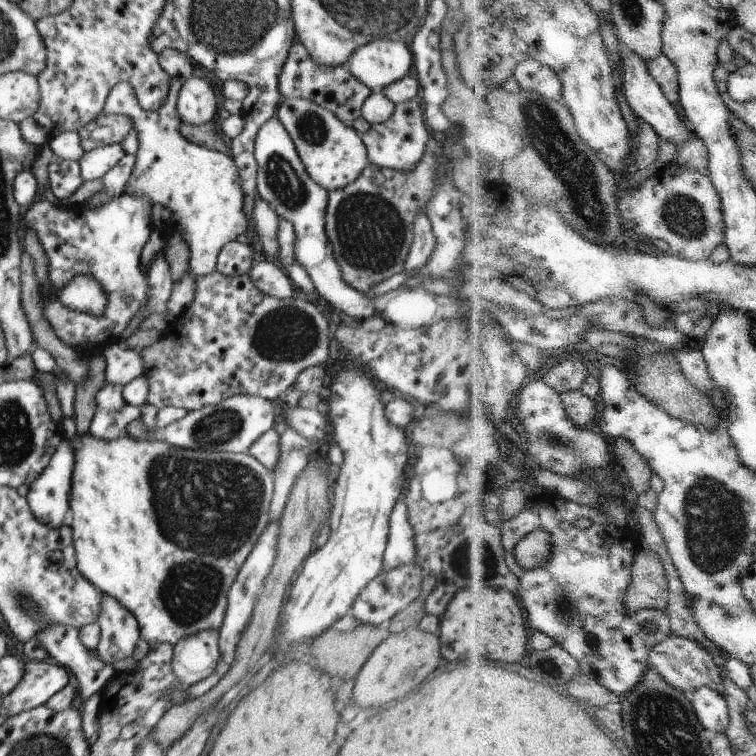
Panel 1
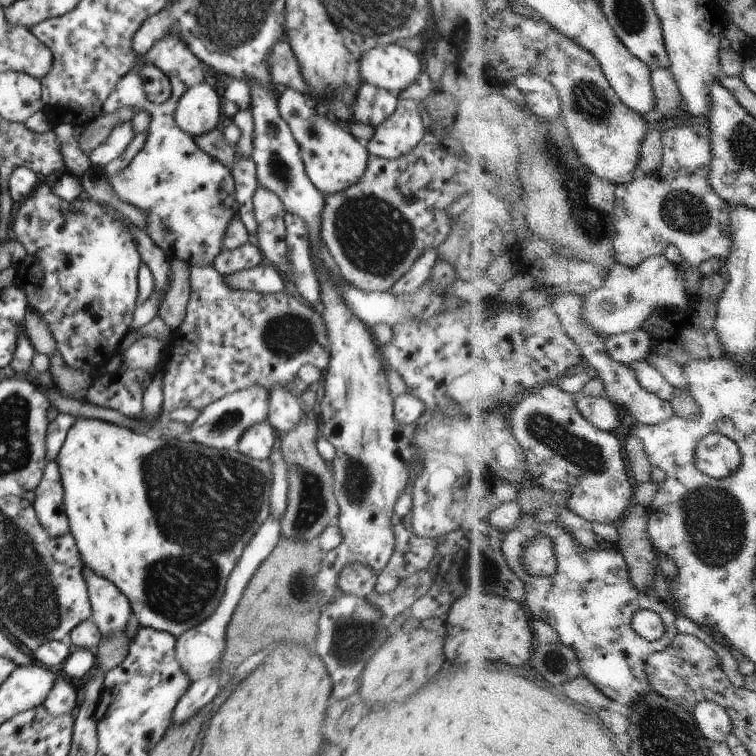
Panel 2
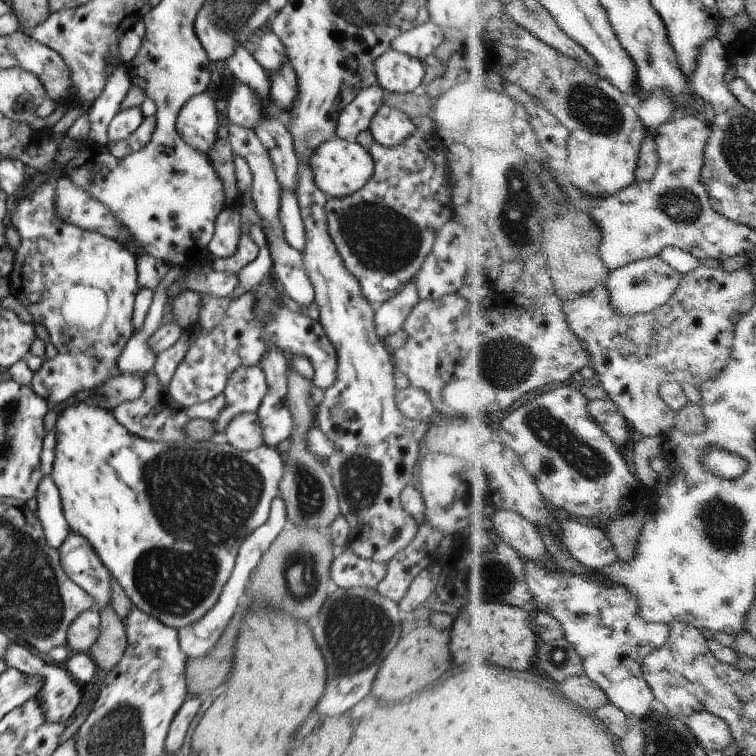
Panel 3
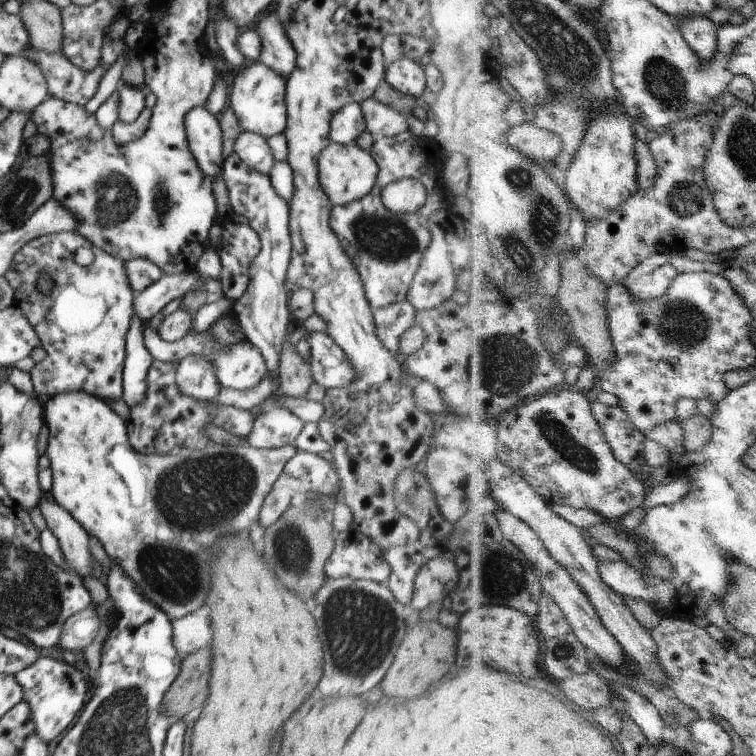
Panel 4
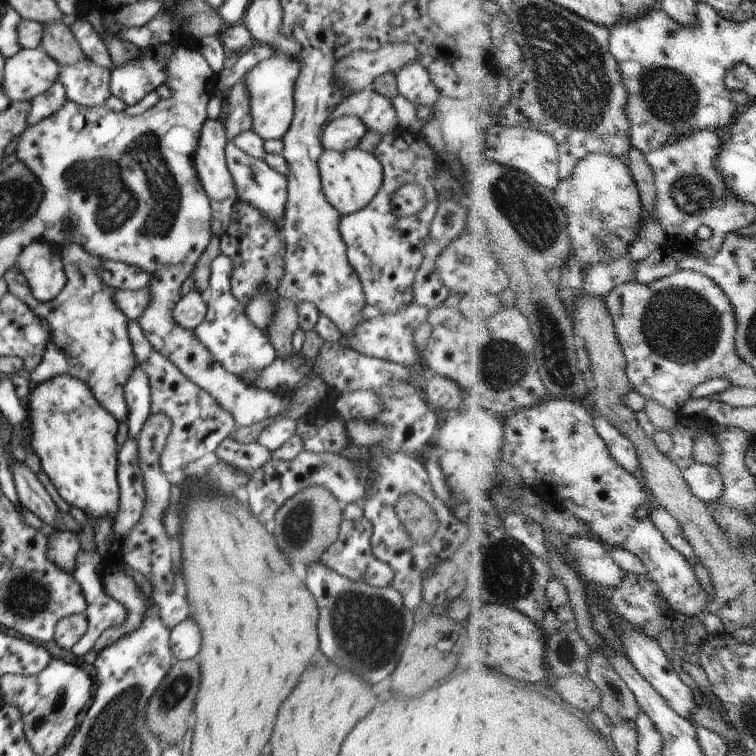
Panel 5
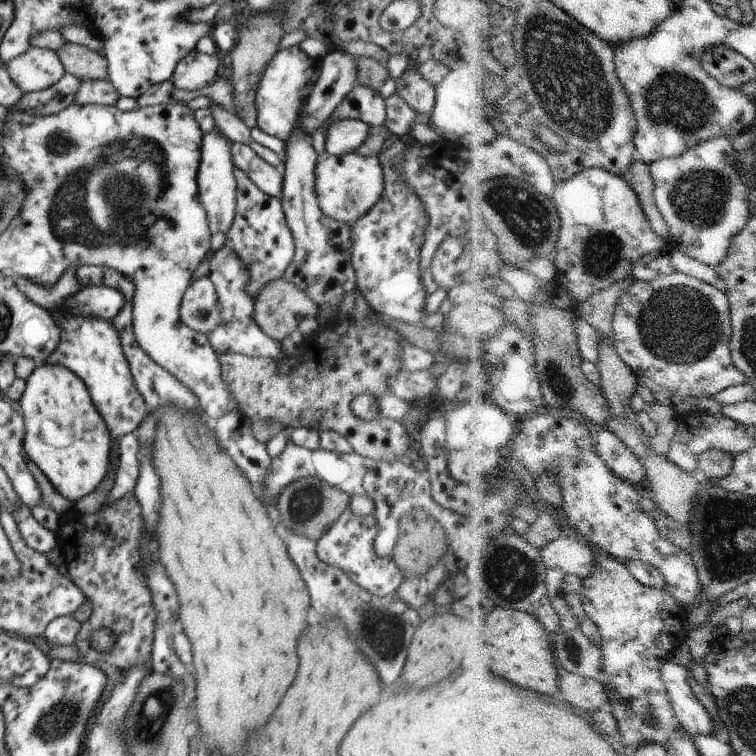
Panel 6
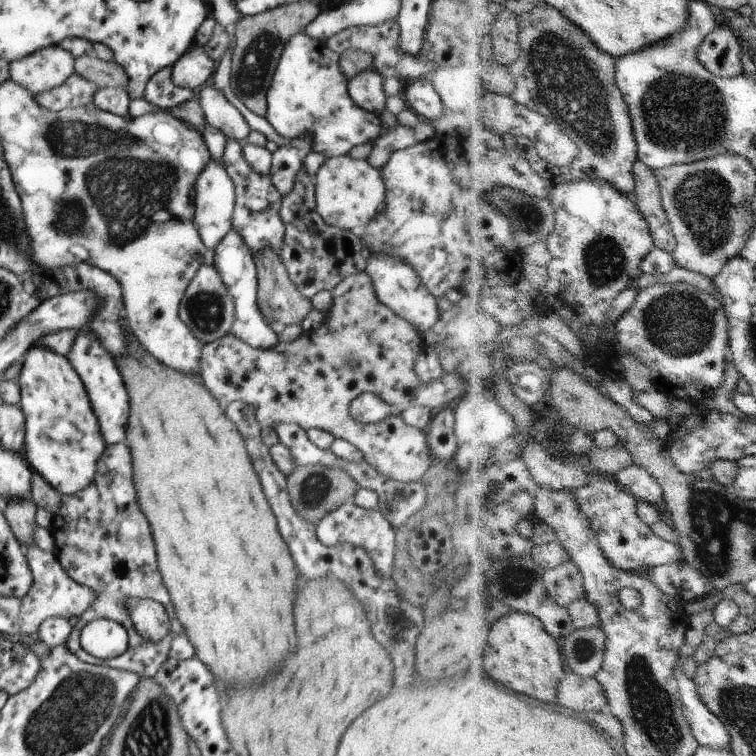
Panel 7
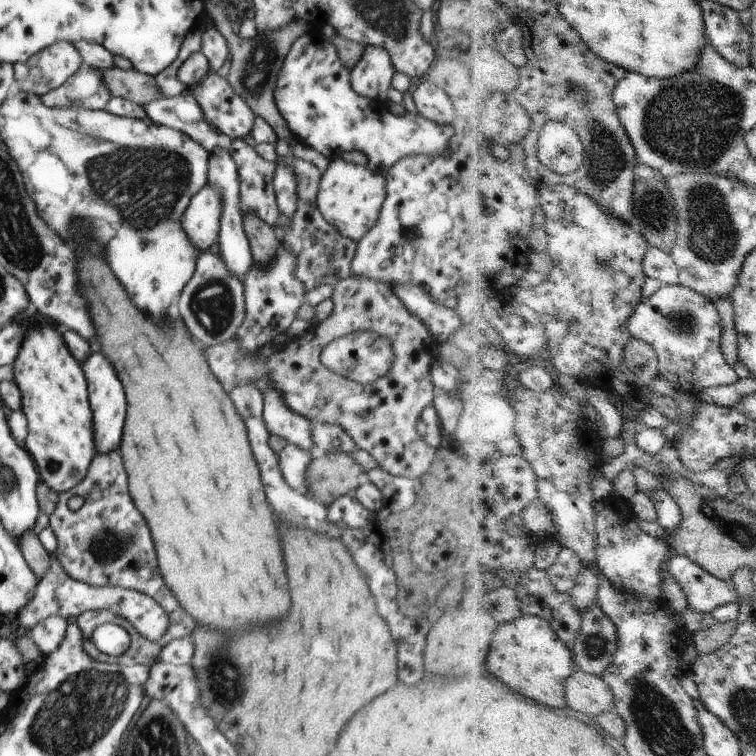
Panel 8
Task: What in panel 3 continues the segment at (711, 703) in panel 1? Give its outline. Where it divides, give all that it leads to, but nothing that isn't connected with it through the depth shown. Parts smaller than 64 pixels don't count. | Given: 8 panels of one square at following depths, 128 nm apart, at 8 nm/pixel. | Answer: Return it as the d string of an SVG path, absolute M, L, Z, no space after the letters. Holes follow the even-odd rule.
M696 712L687 723L709 755L722 752L735 741L731 724L713 712Z

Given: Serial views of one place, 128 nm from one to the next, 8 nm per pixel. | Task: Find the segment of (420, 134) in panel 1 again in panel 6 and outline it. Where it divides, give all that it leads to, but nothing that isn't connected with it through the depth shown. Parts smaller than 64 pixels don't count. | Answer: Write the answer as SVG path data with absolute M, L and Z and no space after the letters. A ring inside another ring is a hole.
M356 84L350 94L340 102L330 116L330 120L324 124L324 128L316 130L311 136L312 148L318 154L318 161L328 156L325 149L326 130L332 122L342 120L342 118L354 118L366 122L371 126L382 126L387 119L386 101L382 98L379 91Z

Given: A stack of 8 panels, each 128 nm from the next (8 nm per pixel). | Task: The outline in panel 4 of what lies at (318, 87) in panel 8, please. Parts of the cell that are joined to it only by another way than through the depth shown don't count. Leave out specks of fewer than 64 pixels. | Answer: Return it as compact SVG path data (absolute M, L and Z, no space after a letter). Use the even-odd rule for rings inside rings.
M260 60L248 61L242 70L238 70L234 79L229 106L238 118L244 131L258 133L265 139L282 134L286 128L286 81L276 70L268 68ZM347 104L332 117L328 136L332 144L356 144L356 140L366 129L360 105Z

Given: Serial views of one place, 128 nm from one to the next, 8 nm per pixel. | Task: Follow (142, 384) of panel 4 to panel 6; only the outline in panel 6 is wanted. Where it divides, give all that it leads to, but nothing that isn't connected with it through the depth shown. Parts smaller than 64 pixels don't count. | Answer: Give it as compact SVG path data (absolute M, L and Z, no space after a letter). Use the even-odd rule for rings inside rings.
M126 434L120 438L120 466L118 466L118 474L116 474L116 480L114 480L114 486L108 494L105 502L112 504L116 502L116 496L126 496L134 490L136 486L136 478L140 474L140 462L138 462L138 456L140 456L140 448L138 448L138 440L136 440L136 434Z

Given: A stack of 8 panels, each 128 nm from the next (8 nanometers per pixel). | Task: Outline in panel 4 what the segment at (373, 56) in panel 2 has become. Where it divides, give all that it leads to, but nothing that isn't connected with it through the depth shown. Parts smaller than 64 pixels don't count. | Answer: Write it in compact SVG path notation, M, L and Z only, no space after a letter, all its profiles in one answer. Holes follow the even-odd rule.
M401 58L385 67L386 82L403 95L420 98L426 89L424 68L415 60Z

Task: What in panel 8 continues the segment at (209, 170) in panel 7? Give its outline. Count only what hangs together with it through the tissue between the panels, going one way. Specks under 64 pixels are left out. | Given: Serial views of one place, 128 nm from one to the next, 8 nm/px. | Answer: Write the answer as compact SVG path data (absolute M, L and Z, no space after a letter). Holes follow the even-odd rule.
M206 183L182 214L182 230L188 234L188 238L200 252L208 251L208 248L219 240L222 216L220 200L222 198L218 190Z

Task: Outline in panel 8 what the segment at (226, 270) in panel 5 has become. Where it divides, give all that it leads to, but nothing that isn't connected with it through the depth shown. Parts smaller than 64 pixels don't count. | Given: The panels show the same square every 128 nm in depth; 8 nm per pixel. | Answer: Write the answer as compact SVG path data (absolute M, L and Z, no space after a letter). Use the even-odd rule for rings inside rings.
M180 93L178 96L163 98L162 100L154 100L154 102L148 102L144 104L144 112L146 116L150 116L150 120L155 123L174 128L184 132L186 136L190 136L194 142L198 142L208 154L210 154L210 160L208 160L208 186L216 188L218 194L220 194L220 202L222 202L222 216L220 216L220 230L219 230L219 244L220 258L226 262L226 266L230 268L228 272L234 274L238 280L244 280L244 276L248 274L248 270L252 268L253 256L251 253L250 243L246 232L244 232L244 225L242 224L241 208L239 200L239 178L237 172L236 163L232 160L231 146L232 139L224 132L220 132L218 128L211 126L214 132L194 132L194 124L186 124L186 120L180 120L179 108L182 110L182 114L186 112L186 101L189 97L186 94Z

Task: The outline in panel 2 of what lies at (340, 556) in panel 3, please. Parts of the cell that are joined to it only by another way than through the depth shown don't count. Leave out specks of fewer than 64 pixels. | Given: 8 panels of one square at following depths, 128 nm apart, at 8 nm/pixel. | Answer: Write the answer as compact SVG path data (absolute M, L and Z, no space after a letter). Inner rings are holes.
M348 564L338 574L338 588L345 594L367 598L375 589L379 573L364 564Z

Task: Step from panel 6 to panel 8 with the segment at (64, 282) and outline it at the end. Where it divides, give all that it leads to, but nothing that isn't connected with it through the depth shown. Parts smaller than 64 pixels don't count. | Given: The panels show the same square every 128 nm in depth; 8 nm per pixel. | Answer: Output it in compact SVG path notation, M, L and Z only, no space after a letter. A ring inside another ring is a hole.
M100 352L88 354L88 358L82 362L82 370L90 386L88 396L90 396L90 406L94 412L94 440L96 440L98 452L116 450L122 442L122 426L124 426L124 416L126 416L126 398L124 398L122 384L112 364Z

